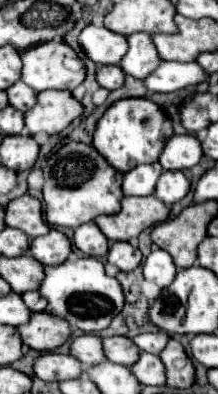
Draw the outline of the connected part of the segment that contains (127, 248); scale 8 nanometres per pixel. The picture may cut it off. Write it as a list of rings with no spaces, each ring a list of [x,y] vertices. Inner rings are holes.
[[[118,241],[118,243],[110,245],[108,263],[116,265],[120,271],[132,271],[140,265],[140,261],[142,261],[140,249],[130,245],[128,241]]]

